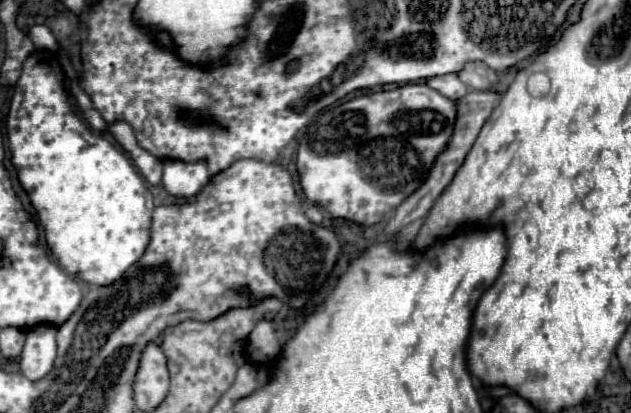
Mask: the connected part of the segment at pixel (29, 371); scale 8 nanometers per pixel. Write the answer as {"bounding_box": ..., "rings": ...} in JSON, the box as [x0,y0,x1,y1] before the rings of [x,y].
{"bounding_box":[19,323,57,381],"rings":[[[49,323],[35,325],[25,333],[25,345],[21,351],[19,365],[27,379],[39,381],[53,369],[55,355],[57,355],[55,333],[57,327]]]}

